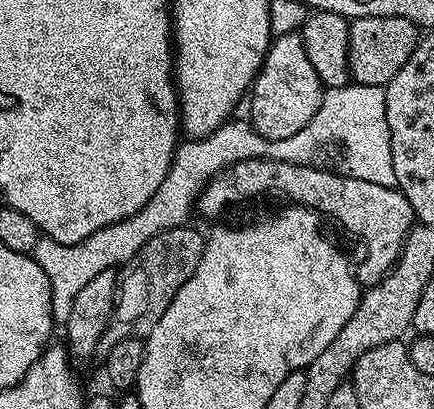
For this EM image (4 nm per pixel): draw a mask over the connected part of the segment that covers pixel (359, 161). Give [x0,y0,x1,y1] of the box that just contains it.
[33,84,397,323]

